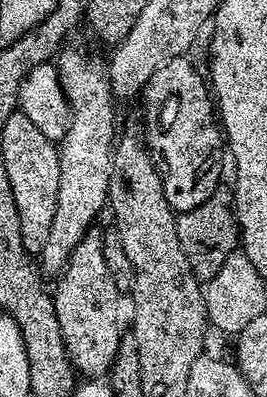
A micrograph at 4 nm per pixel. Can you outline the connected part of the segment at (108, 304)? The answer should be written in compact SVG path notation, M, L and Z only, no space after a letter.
M90 232L83 240L79 240L56 282L57 290L52 291L55 316L59 316L59 332L63 332L63 344L67 348L74 371L78 375L85 374L81 376L108 375L123 333L123 294L115 288L115 280L111 280L107 260L103 258L100 233Z

